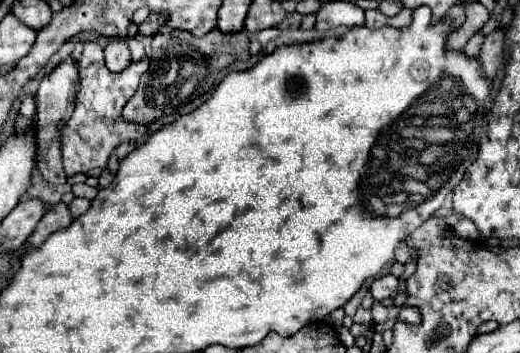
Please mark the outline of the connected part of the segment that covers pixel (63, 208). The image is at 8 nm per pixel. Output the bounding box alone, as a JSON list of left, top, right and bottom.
[28,202,72,248]

